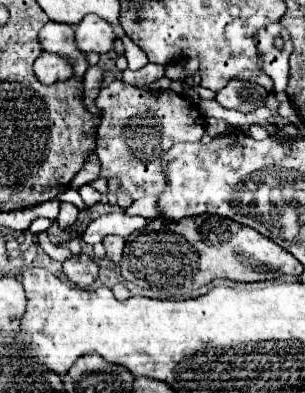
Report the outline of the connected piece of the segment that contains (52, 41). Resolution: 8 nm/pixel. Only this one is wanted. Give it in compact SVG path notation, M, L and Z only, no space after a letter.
M50 20L40 30L38 40L40 40L40 44L42 44L42 48L46 52L52 52L52 48L56 48L56 52L60 56L66 56L74 64L74 76L79 82L82 82L86 68L88 68L88 62L86 62L86 56L74 44L74 30L72 30L72 26Z

